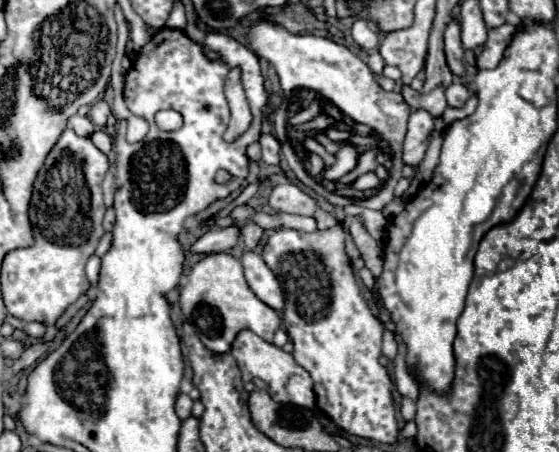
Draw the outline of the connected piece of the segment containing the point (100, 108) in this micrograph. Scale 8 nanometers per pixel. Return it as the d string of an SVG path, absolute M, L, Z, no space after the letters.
M98 101L98 103L94 103L94 105L90 107L90 119L92 119L92 123L94 123L96 127L100 127L100 129L106 127L106 119L108 119L110 113L112 113L112 111L110 111L110 105L108 105L106 101Z

